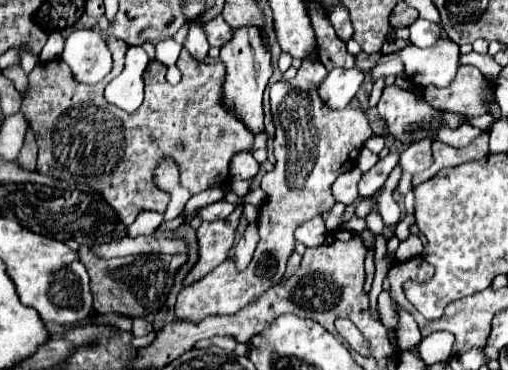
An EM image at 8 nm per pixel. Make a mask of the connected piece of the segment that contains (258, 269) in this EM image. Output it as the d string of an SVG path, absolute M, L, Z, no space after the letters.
M305 60L295 78L283 80L279 84L275 82L271 86L271 114L275 124L273 154L277 162L275 168L261 180L261 188L267 192L267 200L263 202L259 214L261 240L253 260L245 270L237 270L233 258L227 258L205 278L185 286L175 304L177 318L199 322L215 314L235 314L259 298L285 274L287 258L295 250L295 228L313 216L331 210L335 204L331 194L333 182L339 174L353 170L363 144L373 136L373 132L363 110L333 110L321 102L317 88L323 80L323 64Z

